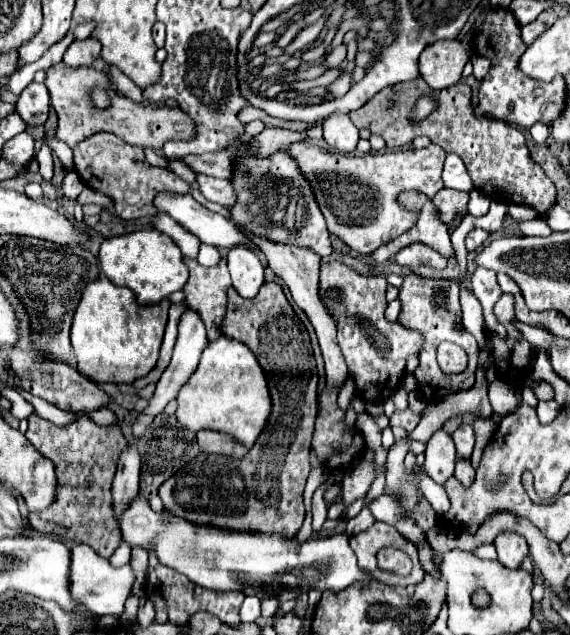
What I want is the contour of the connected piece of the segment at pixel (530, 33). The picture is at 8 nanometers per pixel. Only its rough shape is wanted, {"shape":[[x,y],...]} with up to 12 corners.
{"shape":[[538,20],[522,26],[522,42],[536,40],[546,24]]}

